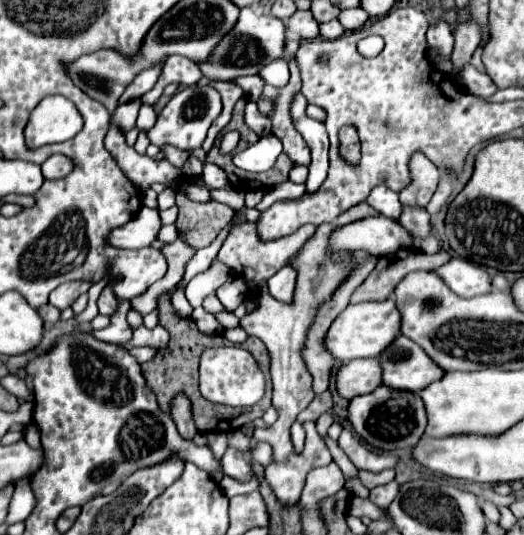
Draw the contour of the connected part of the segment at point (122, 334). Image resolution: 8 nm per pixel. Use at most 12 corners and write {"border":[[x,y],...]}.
{"border":[[119,301],[110,325],[88,329],[105,342],[126,343],[133,334],[127,313],[130,301]]}

